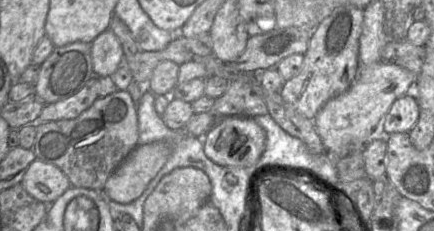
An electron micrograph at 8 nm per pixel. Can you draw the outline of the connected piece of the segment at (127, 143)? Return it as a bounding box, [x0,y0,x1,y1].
[33,90,138,191]

